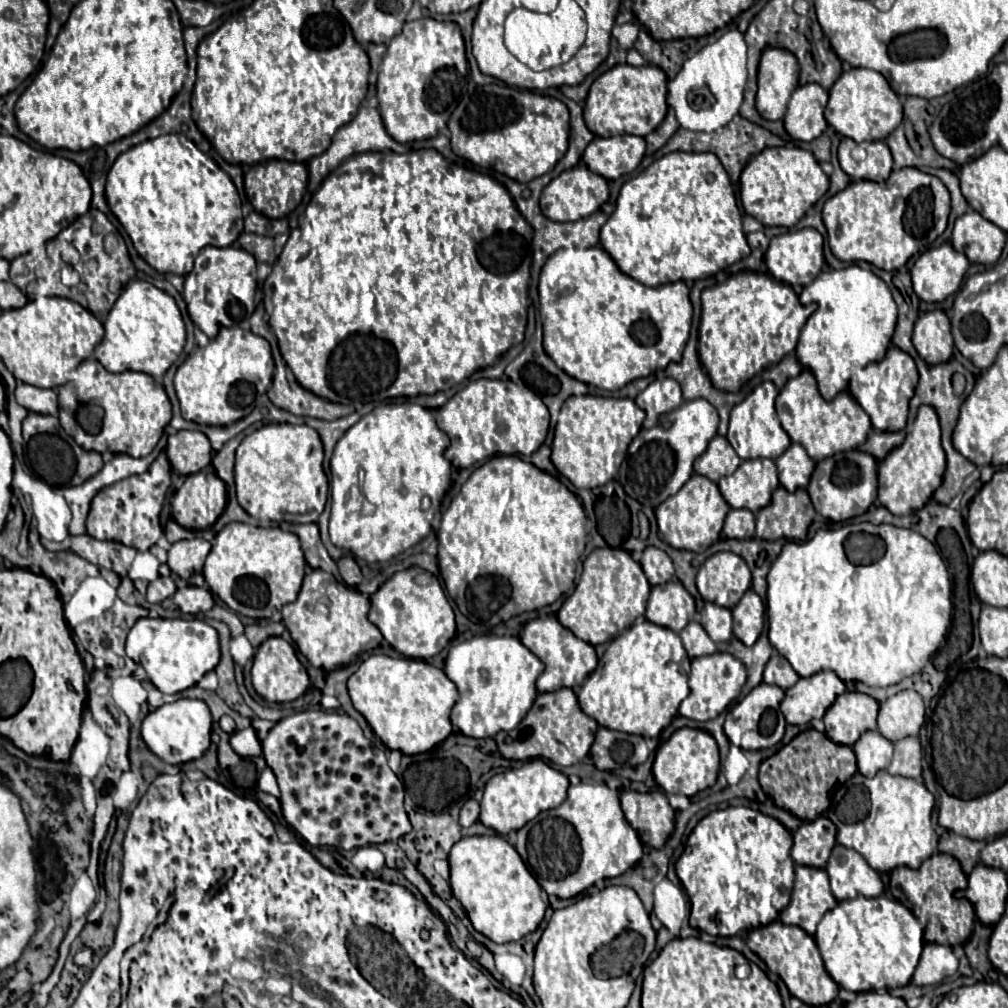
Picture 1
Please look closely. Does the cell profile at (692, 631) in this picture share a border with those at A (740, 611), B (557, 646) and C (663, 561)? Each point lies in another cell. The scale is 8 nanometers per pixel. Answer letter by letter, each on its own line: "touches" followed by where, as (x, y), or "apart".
A: apart
B: apart
C: apart

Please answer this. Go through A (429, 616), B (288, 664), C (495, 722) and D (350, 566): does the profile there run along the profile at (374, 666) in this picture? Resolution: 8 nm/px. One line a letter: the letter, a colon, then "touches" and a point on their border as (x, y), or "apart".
A: touches (413, 658)
B: apart
C: touches (457, 698)
D: apart

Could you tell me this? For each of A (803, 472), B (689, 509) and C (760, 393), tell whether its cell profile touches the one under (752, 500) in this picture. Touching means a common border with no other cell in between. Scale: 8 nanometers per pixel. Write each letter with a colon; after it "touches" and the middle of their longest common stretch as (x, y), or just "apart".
A: touches (777, 472)
B: touches (723, 496)
C: touches (759, 457)

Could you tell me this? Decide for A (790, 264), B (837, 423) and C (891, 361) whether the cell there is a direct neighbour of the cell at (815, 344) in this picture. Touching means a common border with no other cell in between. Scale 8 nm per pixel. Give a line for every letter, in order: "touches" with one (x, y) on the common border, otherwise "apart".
A: touches (810, 281)
B: touches (817, 386)
C: touches (865, 367)

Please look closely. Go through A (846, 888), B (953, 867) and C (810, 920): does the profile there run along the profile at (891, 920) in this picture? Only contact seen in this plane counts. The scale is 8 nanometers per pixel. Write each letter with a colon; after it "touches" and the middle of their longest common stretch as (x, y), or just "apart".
A: touches (862, 895)
B: touches (912, 912)
C: touches (824, 916)

